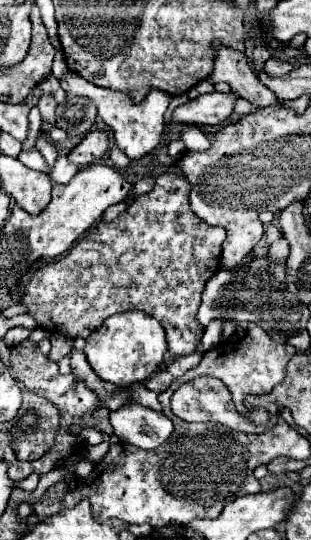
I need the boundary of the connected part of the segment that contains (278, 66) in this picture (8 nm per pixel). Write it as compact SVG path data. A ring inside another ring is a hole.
M270 58L270 60L264 64L264 70L266 70L266 74L270 74L270 76L286 76L288 72L294 70L294 66L292 66L290 62Z

